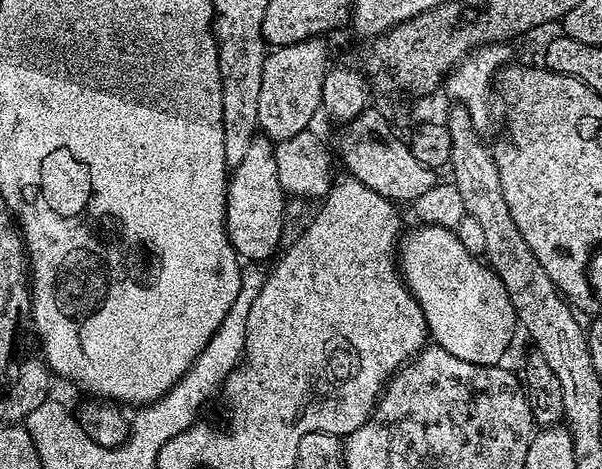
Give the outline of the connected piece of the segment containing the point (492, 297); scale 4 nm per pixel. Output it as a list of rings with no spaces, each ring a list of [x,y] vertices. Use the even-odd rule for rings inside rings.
[[[414,227],[400,239],[399,269],[401,281],[423,310],[430,339],[459,360],[480,366],[498,365],[513,342],[513,329],[519,326],[507,288],[478,255],[459,244],[450,227]]]

